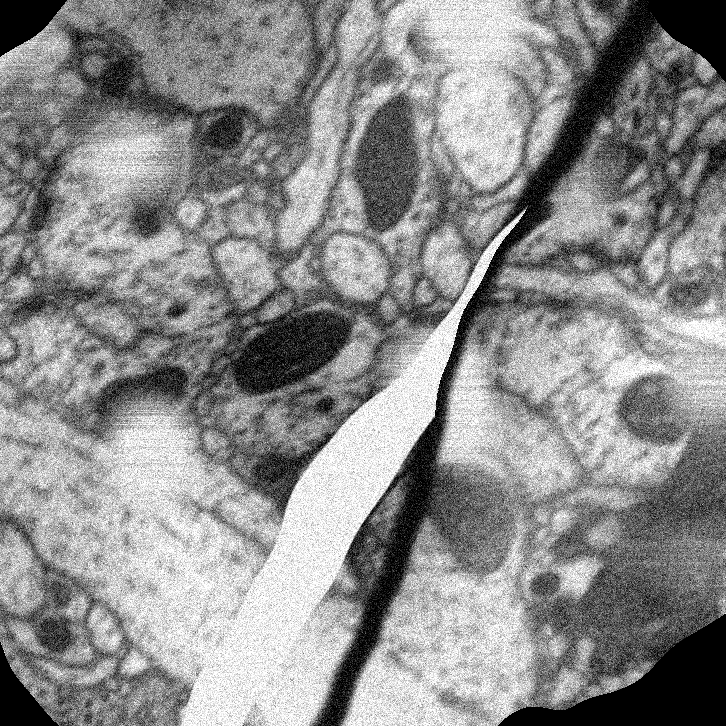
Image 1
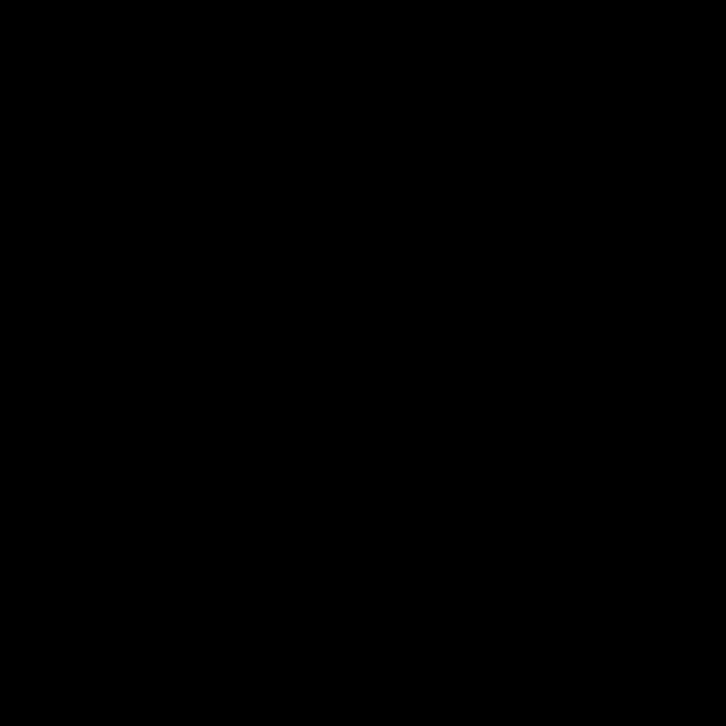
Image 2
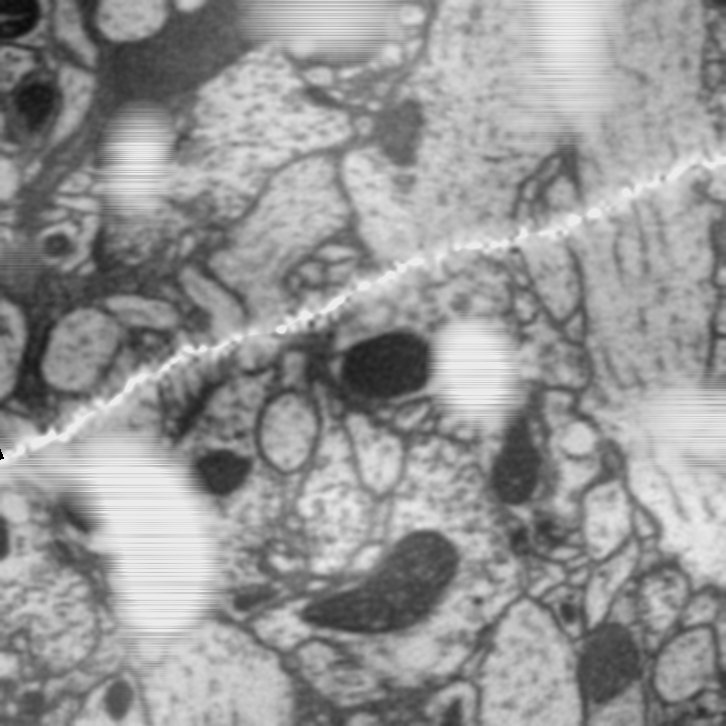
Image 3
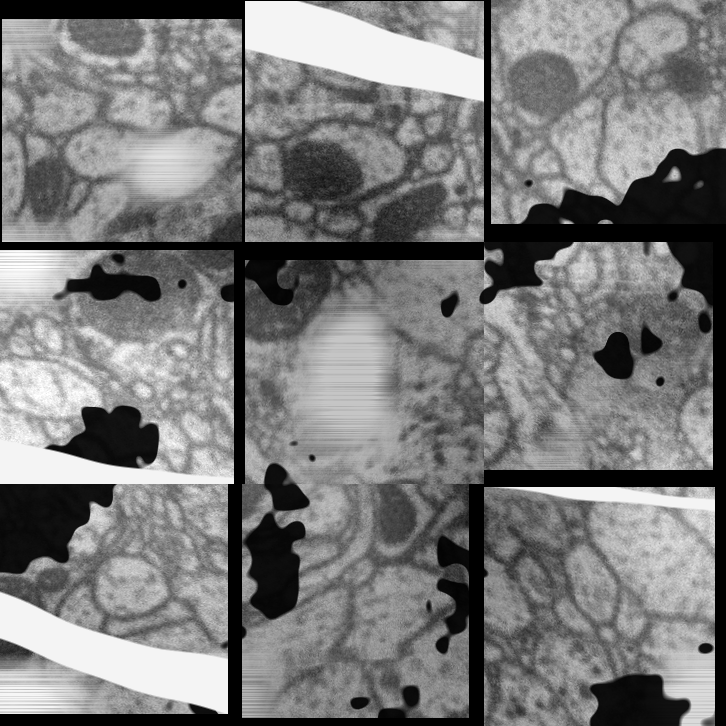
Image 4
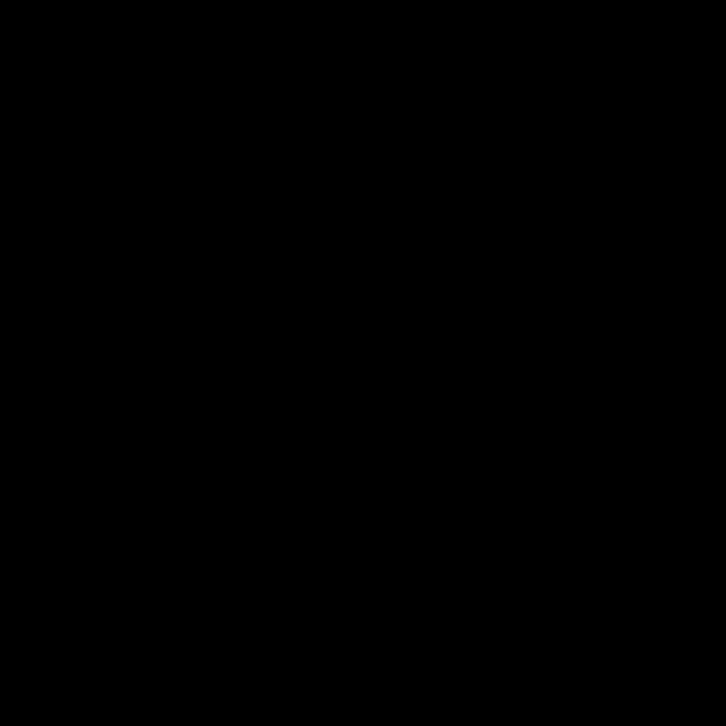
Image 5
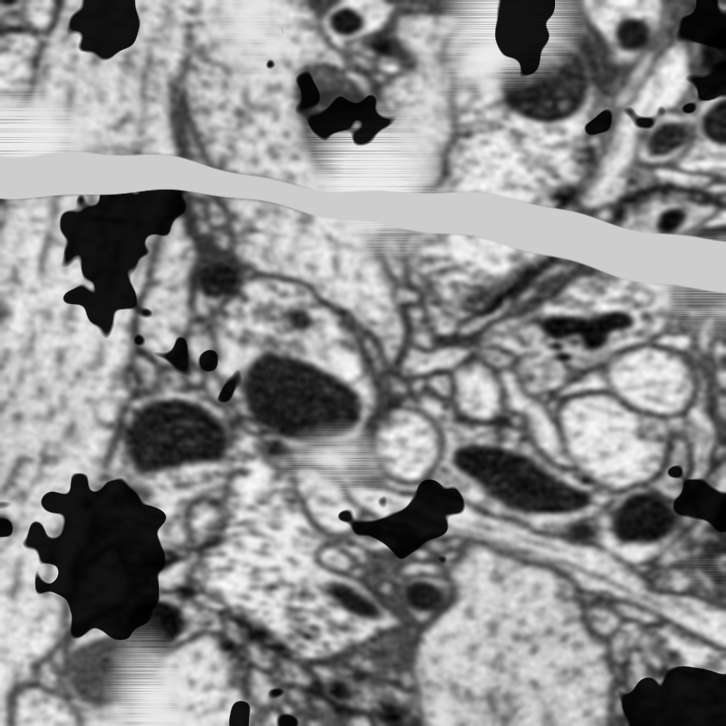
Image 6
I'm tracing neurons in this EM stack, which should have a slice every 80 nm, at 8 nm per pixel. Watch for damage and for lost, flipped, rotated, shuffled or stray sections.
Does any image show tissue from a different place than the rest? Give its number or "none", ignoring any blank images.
4

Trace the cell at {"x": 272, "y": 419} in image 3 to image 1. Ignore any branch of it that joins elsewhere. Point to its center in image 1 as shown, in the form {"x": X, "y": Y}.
{"x": 356, "y": 266}

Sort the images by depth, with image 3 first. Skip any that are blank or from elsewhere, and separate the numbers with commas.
3, 1, 6

